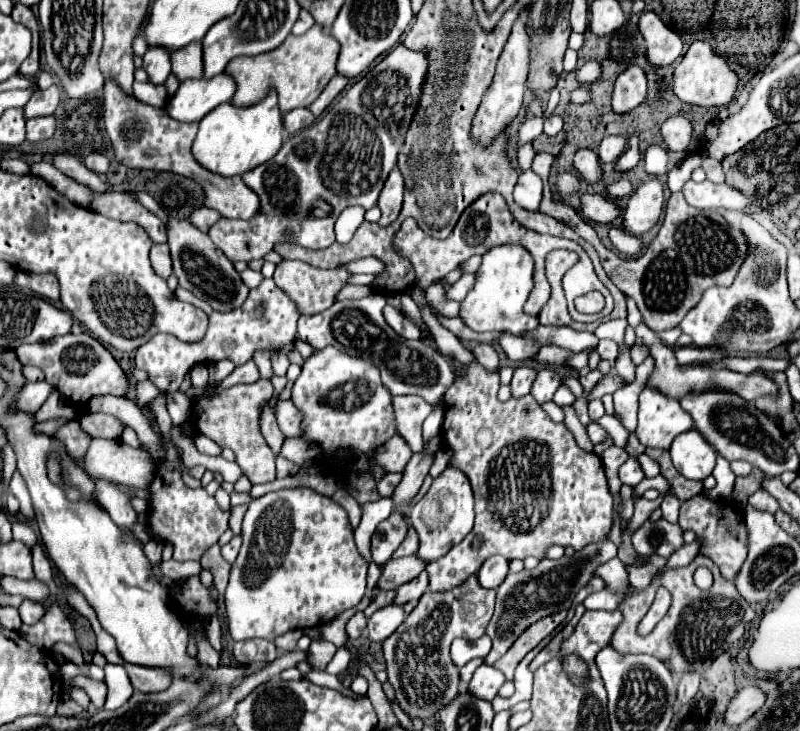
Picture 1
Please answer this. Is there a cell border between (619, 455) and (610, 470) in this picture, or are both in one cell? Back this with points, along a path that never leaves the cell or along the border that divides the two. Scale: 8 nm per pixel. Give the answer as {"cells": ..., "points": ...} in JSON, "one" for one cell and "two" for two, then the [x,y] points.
{"cells":"one","points":[[611,460]]}

